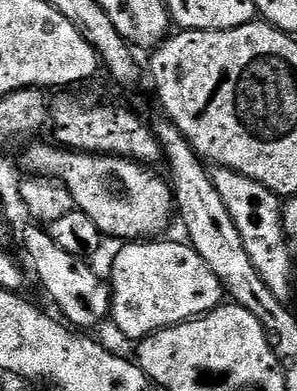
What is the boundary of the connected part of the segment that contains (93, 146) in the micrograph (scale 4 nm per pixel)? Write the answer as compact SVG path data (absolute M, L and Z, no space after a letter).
M61 91L57 98L50 100L47 105L47 121L53 125L52 140L58 146L74 150L78 153L101 153L104 157L126 157L128 161L137 161L146 167L156 166L156 161L162 160L161 146L153 136L152 128L144 125L129 109L116 109L113 105L84 105L72 97L72 92Z

